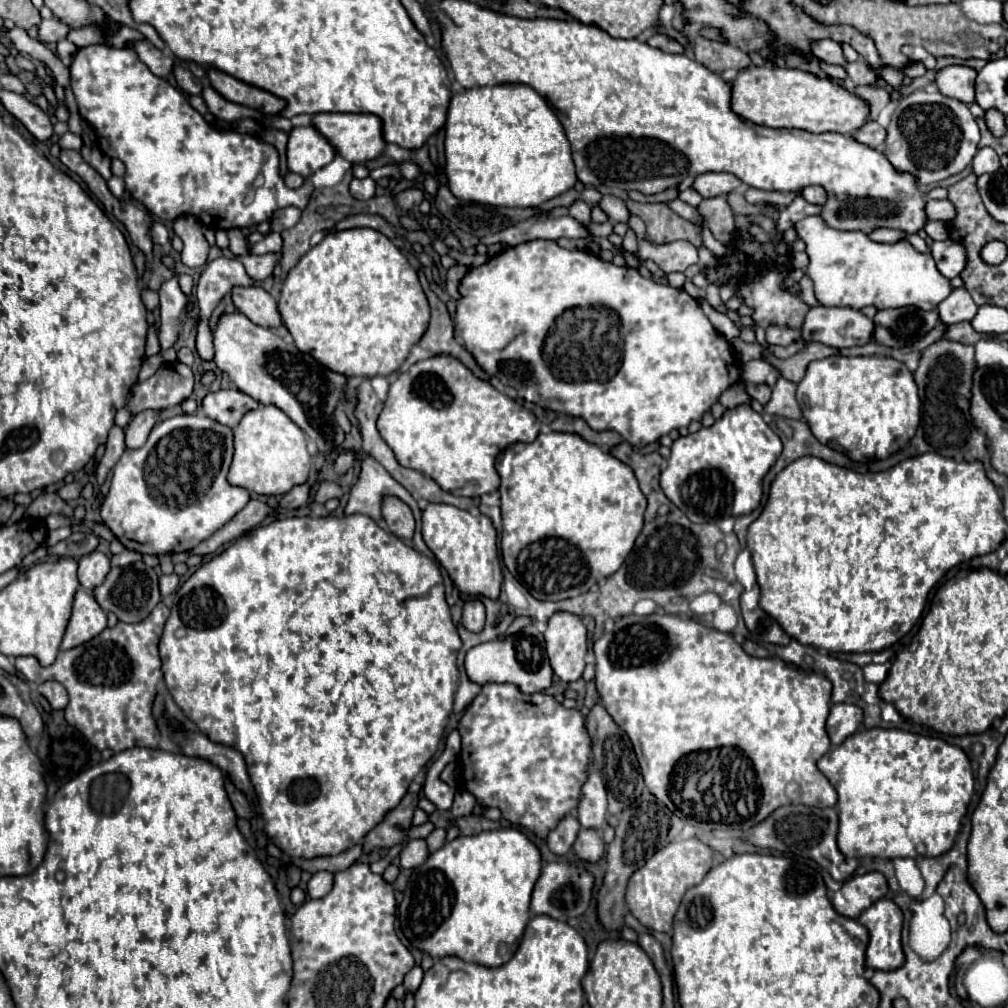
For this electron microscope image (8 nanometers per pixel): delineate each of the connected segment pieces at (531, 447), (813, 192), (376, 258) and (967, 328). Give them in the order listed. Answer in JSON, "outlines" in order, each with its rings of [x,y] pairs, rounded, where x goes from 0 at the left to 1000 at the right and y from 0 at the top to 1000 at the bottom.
{"outlines":[[[[537,429],[527,440],[507,440],[501,444],[495,450],[491,464],[497,472],[499,558],[529,593],[568,593],[614,565],[638,524],[638,508],[642,502],[634,478],[622,460],[604,448],[598,448],[594,442],[580,438],[574,431]]],[[[799,185],[799,187],[795,188],[795,194],[797,194],[801,200],[813,202],[813,204],[820,198],[820,192],[818,192],[818,188],[816,188],[814,185]]],[[[348,226],[348,228],[338,228],[338,230],[332,230],[332,232],[324,232],[313,246],[309,246],[297,258],[297,262],[287,268],[285,278],[279,286],[277,310],[279,310],[279,315],[285,323],[285,327],[293,335],[293,343],[297,343],[297,347],[307,349],[314,359],[318,359],[326,367],[332,367],[332,369],[342,371],[342,373],[386,373],[388,369],[392,369],[400,361],[400,357],[404,355],[408,343],[418,337],[418,333],[422,331],[424,321],[426,321],[426,300],[424,300],[422,290],[416,282],[414,270],[408,266],[404,256],[396,250],[396,246],[384,234],[380,234],[378,230],[368,228],[368,226]]],[[[953,319],[953,321],[943,321],[939,325],[938,335],[945,337],[945,339],[953,339],[953,341],[967,341],[971,335],[979,335],[979,333],[967,329],[961,319]]]]}

